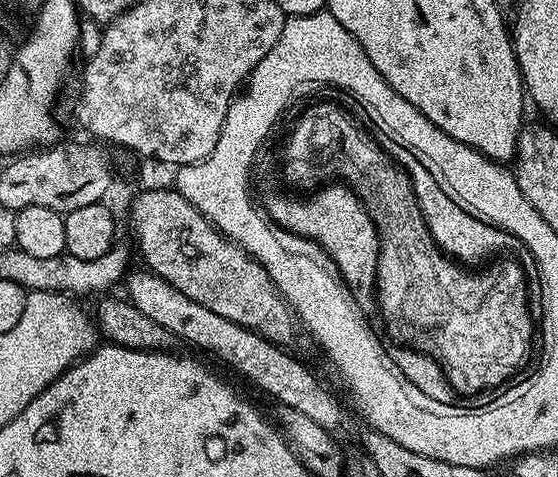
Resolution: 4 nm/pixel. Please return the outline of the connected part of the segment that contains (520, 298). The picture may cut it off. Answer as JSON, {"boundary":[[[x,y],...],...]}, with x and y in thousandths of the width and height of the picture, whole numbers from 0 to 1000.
{"boundary":[[[796,524],[785,532],[785,558],[699,558],[699,574],[685,574],[685,604],[692,614],[692,650],[706,658],[706,669],[695,675],[701,704],[717,723],[737,725],[785,759],[808,813],[828,826],[884,820],[912,803],[941,763],[950,715],[961,709],[961,667],[950,660],[950,616],[943,610],[943,574],[935,562],[937,551],[914,537],[862,562],[837,562]]]}

